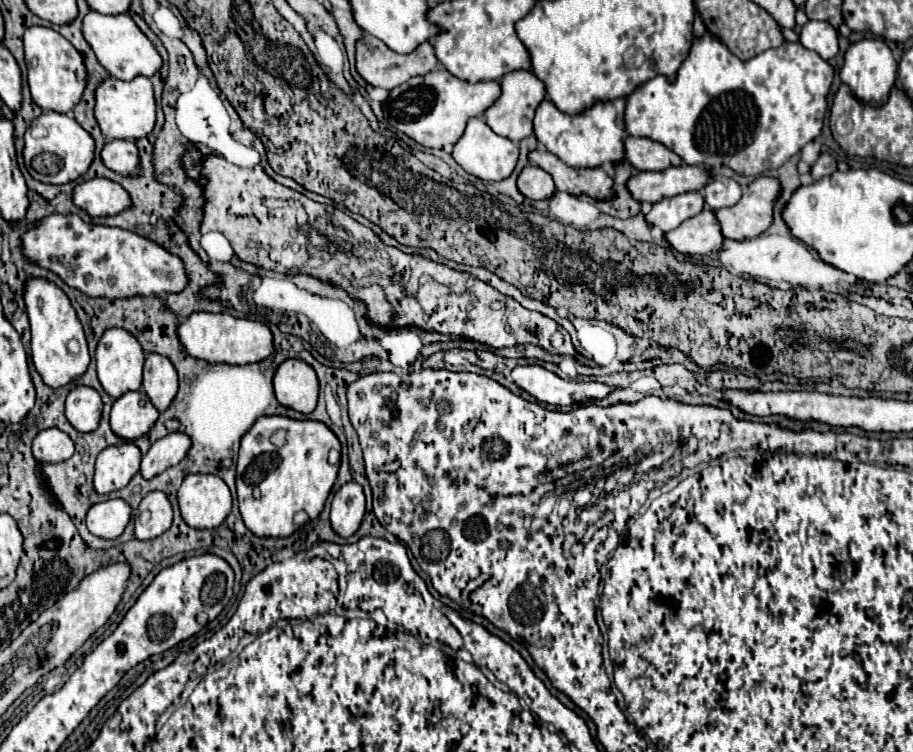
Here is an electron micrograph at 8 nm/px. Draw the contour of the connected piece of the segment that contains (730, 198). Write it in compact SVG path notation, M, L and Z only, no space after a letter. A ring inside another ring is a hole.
M732 178L712 180L704 188L704 200L712 210L734 206L734 204L738 204L740 198L742 198L742 186L738 182L734 182Z

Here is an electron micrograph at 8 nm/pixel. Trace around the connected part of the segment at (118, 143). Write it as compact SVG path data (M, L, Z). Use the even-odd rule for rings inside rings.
M112 140L106 142L102 148L104 164L122 176L134 176L136 168L140 166L138 148L132 140Z

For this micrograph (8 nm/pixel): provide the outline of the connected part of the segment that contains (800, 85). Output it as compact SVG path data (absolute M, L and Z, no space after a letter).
M706 32L702 38L694 38L690 54L678 70L676 84L668 84L664 76L656 76L626 98L626 132L672 148L686 164L728 166L738 174L758 176L760 172L780 168L788 158L798 154L804 144L820 136L832 80L834 68L816 56L816 52L808 52L800 42L770 48L748 62L740 62L716 36Z

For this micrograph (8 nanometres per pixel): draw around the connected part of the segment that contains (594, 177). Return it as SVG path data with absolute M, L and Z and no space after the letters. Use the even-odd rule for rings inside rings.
M538 148L530 152L530 164L544 168L552 174L554 184L560 192L568 192L572 196L586 194L594 200L614 200L616 194L612 190L612 178L604 172L604 168L580 170L566 166L558 156L548 152L546 148Z

